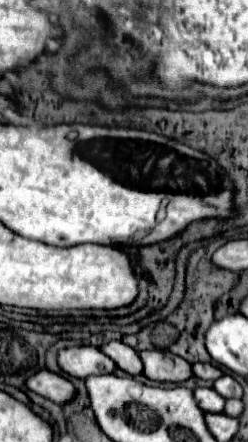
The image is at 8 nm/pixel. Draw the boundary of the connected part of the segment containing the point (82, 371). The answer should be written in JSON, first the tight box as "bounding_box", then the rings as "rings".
{"bounding_box":[58,346,116,378],"rings":[[[74,346],[58,352],[60,368],[74,378],[88,378],[98,374],[112,374],[116,364],[98,348]]]}

